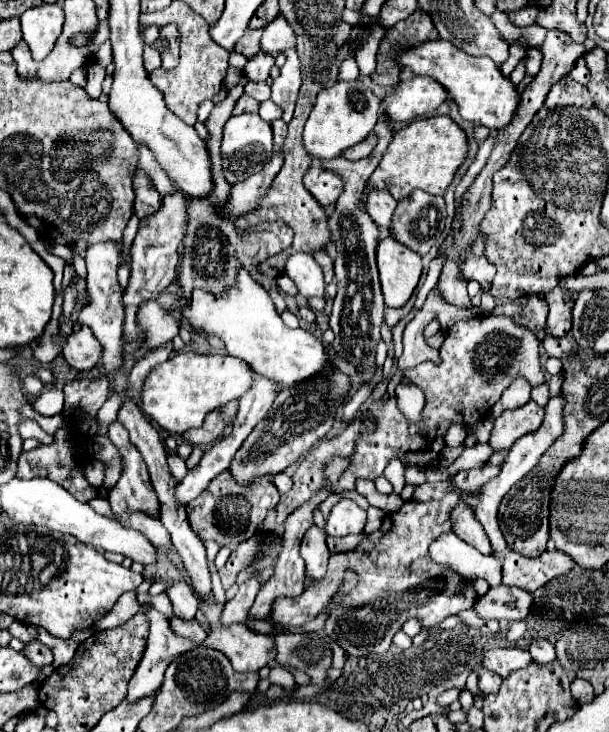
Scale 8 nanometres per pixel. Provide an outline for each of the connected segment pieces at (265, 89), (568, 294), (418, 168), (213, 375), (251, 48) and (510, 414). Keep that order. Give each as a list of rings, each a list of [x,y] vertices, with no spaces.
[[[250,79],[244,85],[244,93],[250,95],[250,97],[254,97],[260,103],[266,101],[266,99],[270,99],[270,87],[266,83],[256,83],[256,81],[250,81]]]
[[[562,285],[554,287],[550,293],[546,293],[546,303],[550,307],[548,311],[548,329],[546,333],[554,337],[562,337],[570,331],[572,327],[572,291],[564,289]]]
[[[436,115],[430,119],[418,119],[400,131],[394,133],[388,149],[382,155],[382,161],[366,181],[366,187],[362,191],[362,209],[366,211],[366,199],[368,191],[372,189],[384,189],[388,191],[396,201],[402,201],[410,197],[414,189],[428,191],[432,195],[444,195],[444,191],[450,187],[456,171],[464,163],[468,155],[468,137],[464,129],[460,129],[450,117]]]
[[[180,351],[148,375],[142,391],[142,409],[168,433],[182,435],[188,429],[202,427],[210,411],[216,411],[232,399],[240,399],[252,387],[254,379],[256,373],[252,367],[238,357]]]
[[[246,29],[244,37],[236,43],[234,51],[236,51],[236,53],[242,53],[244,57],[250,57],[252,53],[258,53],[258,51],[260,51],[260,29],[258,29],[258,31]]]
[[[528,401],[524,407],[512,411],[504,411],[494,421],[494,429],[488,445],[494,451],[508,451],[516,439],[536,431],[542,419],[544,419],[544,407],[536,405],[534,401]]]

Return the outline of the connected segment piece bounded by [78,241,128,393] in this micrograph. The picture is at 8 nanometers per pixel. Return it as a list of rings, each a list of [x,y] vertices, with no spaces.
[[[116,241],[94,243],[86,249],[86,267],[88,267],[88,295],[90,305],[78,313],[82,325],[92,327],[92,333],[102,345],[102,363],[104,369],[114,375],[114,393],[124,393],[128,387],[128,373],[124,369],[124,289],[118,283],[118,265],[120,265],[120,247]]]

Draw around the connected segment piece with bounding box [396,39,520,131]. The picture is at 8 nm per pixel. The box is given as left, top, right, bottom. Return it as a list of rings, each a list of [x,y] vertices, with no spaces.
[[[428,41],[408,51],[398,51],[396,61],[402,67],[410,67],[416,75],[430,75],[442,83],[450,97],[458,103],[460,115],[474,125],[484,125],[488,129],[504,129],[520,105],[520,93],[516,85],[502,75],[500,67],[490,57],[468,57],[462,49],[456,49],[450,41]]]

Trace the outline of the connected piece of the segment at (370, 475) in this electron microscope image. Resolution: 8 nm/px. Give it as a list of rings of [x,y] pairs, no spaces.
[[[476,317],[476,319],[470,319],[470,321],[458,321],[446,335],[446,341],[444,345],[440,347],[440,359],[442,363],[440,365],[434,365],[432,361],[424,361],[420,363],[418,367],[410,369],[406,373],[406,377],[424,391],[426,395],[426,407],[424,407],[424,419],[420,423],[410,423],[396,407],[396,401],[394,399],[388,399],[386,403],[382,401],[374,401],[368,409],[370,413],[376,417],[378,421],[378,429],[374,435],[368,435],[368,433],[362,433],[358,437],[358,445],[356,445],[356,453],[352,455],[352,461],[350,461],[350,467],[348,471],[340,477],[340,481],[336,483],[336,489],[334,491],[344,491],[344,489],[354,489],[354,481],[358,477],[362,479],[376,479],[382,475],[384,467],[388,465],[388,459],[398,455],[402,459],[404,465],[432,465],[432,461],[438,459],[440,451],[444,449],[444,433],[448,429],[450,423],[462,423],[462,425],[474,425],[476,421],[480,421],[490,405],[494,401],[498,401],[504,393],[504,389],[516,379],[516,377],[526,377],[530,381],[532,387],[538,387],[546,381],[544,377],[544,371],[542,371],[542,365],[540,365],[540,357],[538,357],[538,337],[532,329],[528,327],[522,327],[522,325],[516,325],[512,317]]]

